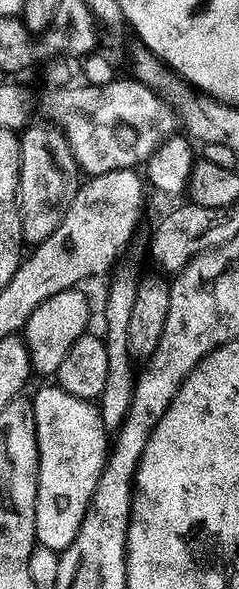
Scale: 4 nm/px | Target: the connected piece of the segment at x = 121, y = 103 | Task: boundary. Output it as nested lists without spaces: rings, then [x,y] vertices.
[[[116,76],[112,82],[101,86],[81,85],[53,89],[48,98],[48,114],[53,118],[49,119],[66,136],[76,162],[85,175],[143,167],[160,143],[177,129],[178,118],[173,108],[146,84],[137,82],[131,76]]]

